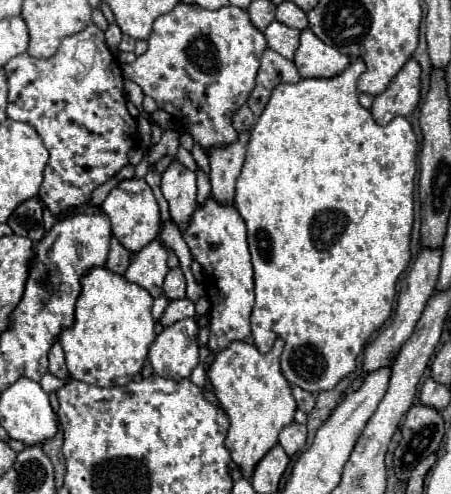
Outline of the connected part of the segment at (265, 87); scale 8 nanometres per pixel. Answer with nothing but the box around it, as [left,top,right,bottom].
[247,48,299,118]

